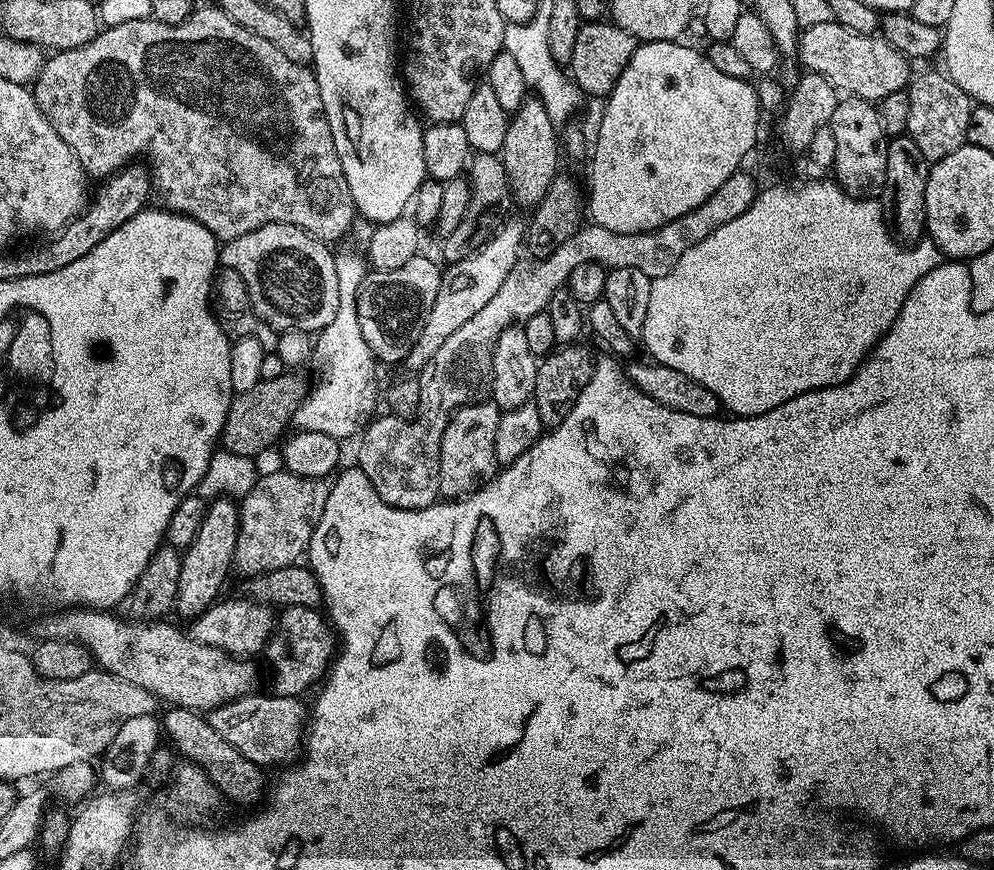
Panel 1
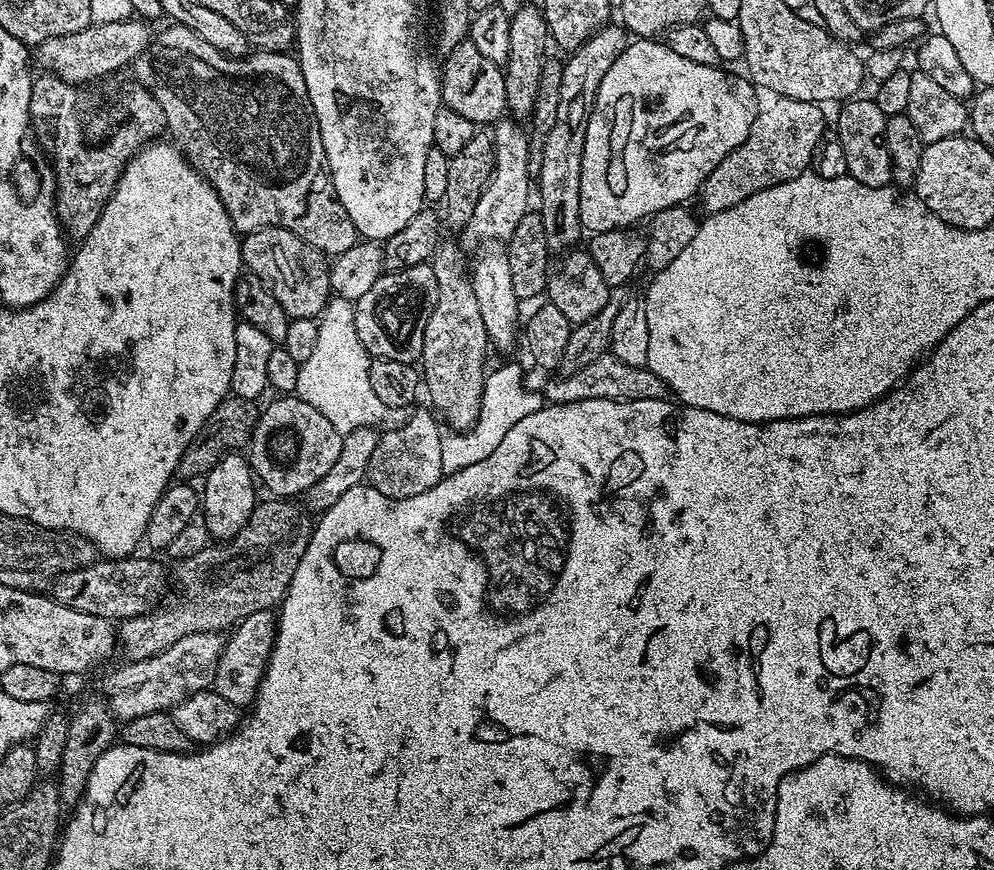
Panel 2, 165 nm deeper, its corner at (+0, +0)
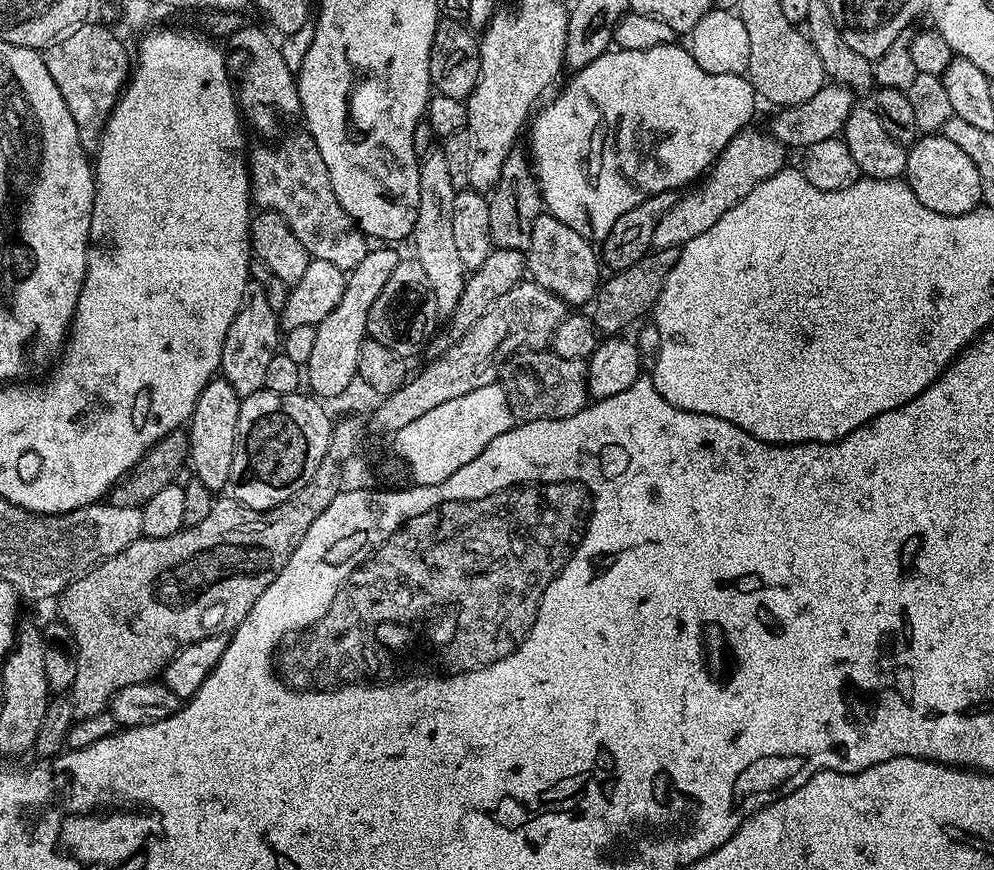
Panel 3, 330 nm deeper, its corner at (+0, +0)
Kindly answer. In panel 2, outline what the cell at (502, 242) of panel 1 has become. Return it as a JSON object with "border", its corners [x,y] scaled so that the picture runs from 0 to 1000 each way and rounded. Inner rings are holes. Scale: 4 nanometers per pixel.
{"border":[[[506,136],[497,144],[497,191],[481,237],[477,237],[477,251],[465,263],[466,279],[482,282],[484,278],[510,278],[517,269],[517,260],[533,243],[533,198],[531,202],[531,179],[533,180],[533,156],[515,136]]]}

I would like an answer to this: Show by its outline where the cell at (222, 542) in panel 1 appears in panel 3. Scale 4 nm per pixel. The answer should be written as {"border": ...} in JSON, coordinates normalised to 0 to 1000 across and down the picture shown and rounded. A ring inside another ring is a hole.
{"border":[[[215,434],[203,448],[193,472],[193,482],[187,492],[192,546],[205,555],[215,568],[220,567],[220,561],[223,563],[229,561],[231,536],[235,531],[242,459],[235,444],[231,444],[231,439],[227,439],[224,434]]]}

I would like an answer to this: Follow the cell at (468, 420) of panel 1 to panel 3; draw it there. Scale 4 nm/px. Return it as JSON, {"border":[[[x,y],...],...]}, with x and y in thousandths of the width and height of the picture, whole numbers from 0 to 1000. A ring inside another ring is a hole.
{"border":[[[436,172],[422,185],[423,199],[421,246],[414,261],[412,279],[419,284],[416,297],[425,306],[429,320],[433,324],[433,333],[437,333],[439,356],[444,364],[455,362],[457,352],[461,352],[461,343],[465,343],[469,309],[465,297],[461,297],[461,286],[457,279],[457,251],[455,238],[461,217],[453,209],[453,190],[449,187],[446,172]]]}

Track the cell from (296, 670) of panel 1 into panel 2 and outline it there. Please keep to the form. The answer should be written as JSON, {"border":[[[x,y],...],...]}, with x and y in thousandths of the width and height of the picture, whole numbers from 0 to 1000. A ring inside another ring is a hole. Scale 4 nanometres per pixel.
{"border":[[[273,702],[257,703],[246,708],[240,717],[232,723],[231,730],[225,737],[225,746],[219,756],[219,766],[212,786],[212,794],[223,798],[227,807],[238,811],[249,811],[258,803],[258,795],[262,792],[262,782],[266,777],[266,771],[270,764],[270,757],[274,751],[274,744],[278,737],[278,714],[279,709]]]}

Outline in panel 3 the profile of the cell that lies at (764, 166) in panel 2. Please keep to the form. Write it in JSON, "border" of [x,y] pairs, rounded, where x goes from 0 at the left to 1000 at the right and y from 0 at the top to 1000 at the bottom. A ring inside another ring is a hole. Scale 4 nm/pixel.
{"border":[[[761,145],[749,147],[724,174],[723,182],[707,203],[706,210],[700,214],[705,216],[697,215],[689,220],[680,234],[674,237],[670,246],[666,246],[666,255],[662,255],[662,261],[658,263],[657,286],[684,285],[694,278],[694,274],[702,274],[702,269],[714,264],[714,260],[718,260],[718,255],[722,255],[722,251],[726,251],[730,241],[742,237],[742,232],[746,232],[746,228],[751,228],[751,223],[755,223],[759,214],[771,209],[771,205],[790,193],[789,175],[791,176],[790,167],[784,166],[776,151],[764,152]]]}

